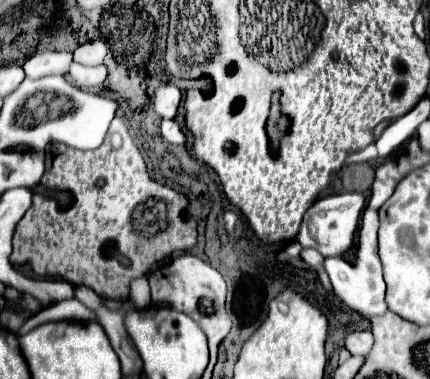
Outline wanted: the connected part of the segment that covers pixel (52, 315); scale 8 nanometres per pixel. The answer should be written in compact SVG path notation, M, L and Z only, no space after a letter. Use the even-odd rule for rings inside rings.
M66 299L66 301L58 301L52 303L48 307L42 307L36 315L32 315L22 329L18 331L18 335L24 335L28 331L32 331L34 327L48 323L48 321L66 321L66 319L74 319L74 321L94 321L96 317L92 315L92 311L88 311L88 307L84 307L78 299Z

